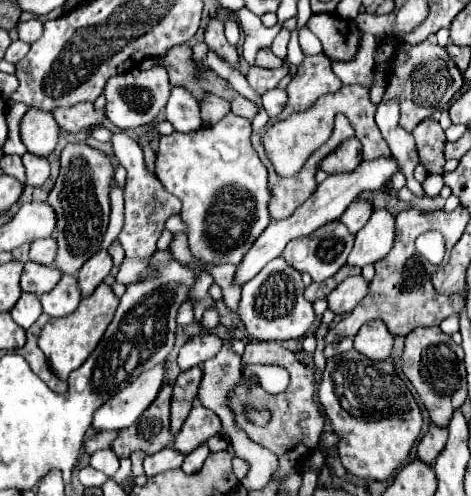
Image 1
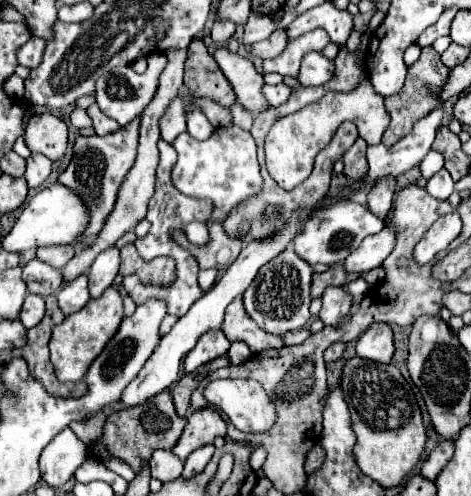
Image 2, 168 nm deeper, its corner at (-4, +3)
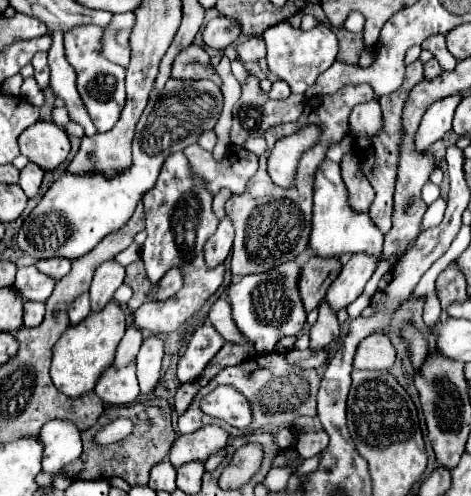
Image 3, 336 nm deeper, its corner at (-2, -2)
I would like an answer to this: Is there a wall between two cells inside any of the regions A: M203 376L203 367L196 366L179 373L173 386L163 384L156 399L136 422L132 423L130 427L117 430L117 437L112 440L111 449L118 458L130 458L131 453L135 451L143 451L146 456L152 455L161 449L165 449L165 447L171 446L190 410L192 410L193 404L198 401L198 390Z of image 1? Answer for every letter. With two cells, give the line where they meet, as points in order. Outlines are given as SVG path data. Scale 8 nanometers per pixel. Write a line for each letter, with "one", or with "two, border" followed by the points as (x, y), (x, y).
A: two, border (173, 386), (170, 398), (169, 429), (174, 436)

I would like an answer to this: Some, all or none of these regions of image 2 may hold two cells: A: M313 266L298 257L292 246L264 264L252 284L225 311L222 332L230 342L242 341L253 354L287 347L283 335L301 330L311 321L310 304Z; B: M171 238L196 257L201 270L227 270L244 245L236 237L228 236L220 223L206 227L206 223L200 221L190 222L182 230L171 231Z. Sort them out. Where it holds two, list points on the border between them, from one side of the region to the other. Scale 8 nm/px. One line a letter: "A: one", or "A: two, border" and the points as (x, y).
A: two, border (243, 295), (242, 305), (249, 317), (265, 331), (282, 336)
B: two, border (208, 227), (207, 240), (202, 244), (192, 243), (182, 229)

